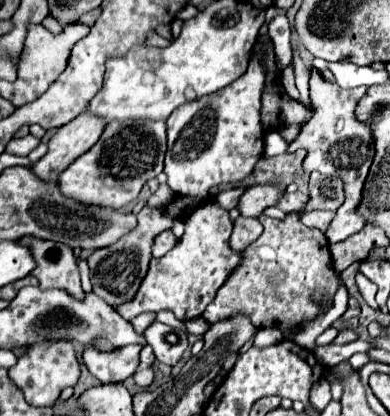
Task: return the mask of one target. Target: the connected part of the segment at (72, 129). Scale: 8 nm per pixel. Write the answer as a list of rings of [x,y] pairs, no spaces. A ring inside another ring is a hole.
[[[81,113],[53,135],[49,151],[33,165],[33,173],[43,181],[57,181],[63,169],[67,169],[79,155],[87,153],[101,137],[105,125],[91,113]]]

